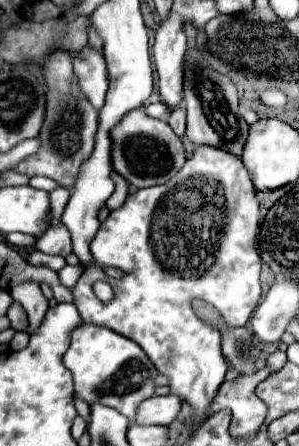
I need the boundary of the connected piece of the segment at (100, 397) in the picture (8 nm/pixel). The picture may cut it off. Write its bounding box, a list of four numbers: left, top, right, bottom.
[63,323,157,421]

